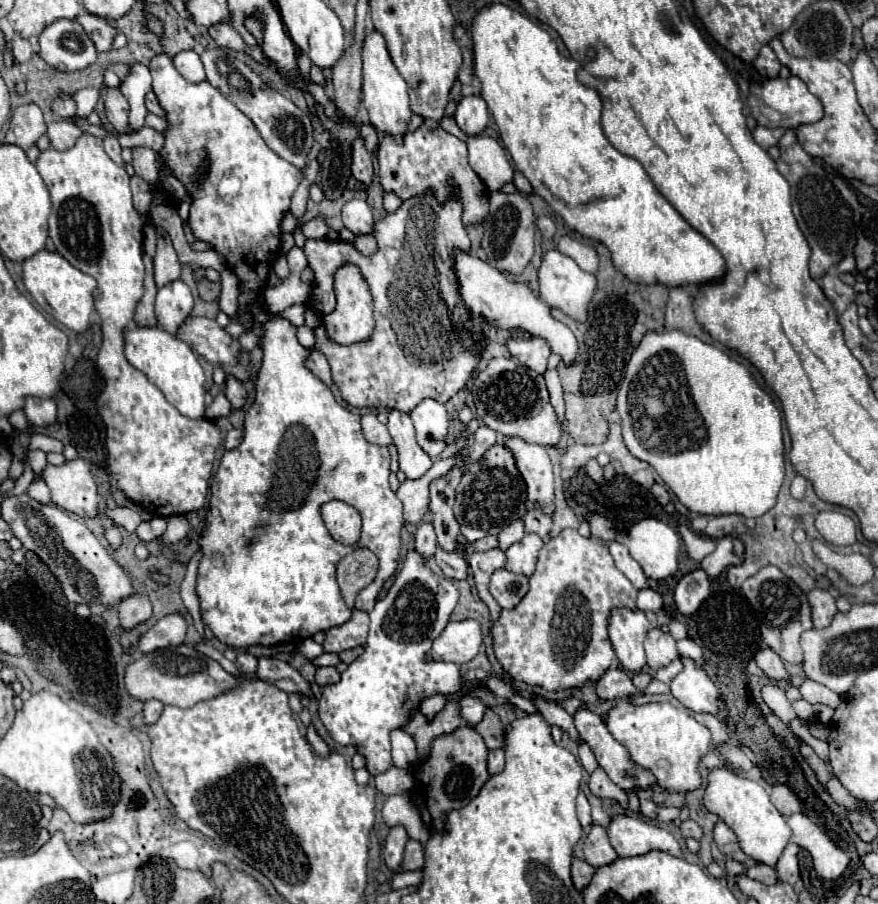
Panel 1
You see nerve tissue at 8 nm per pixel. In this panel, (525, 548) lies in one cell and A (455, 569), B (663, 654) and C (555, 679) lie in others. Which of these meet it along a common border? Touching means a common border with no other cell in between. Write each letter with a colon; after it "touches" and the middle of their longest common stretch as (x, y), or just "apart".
A: apart
B: apart
C: touches (537, 559)

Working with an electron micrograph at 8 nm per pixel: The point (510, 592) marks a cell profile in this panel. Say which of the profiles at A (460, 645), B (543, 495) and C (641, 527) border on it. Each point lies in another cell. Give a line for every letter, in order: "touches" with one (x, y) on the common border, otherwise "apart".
A: apart
B: apart
C: apart

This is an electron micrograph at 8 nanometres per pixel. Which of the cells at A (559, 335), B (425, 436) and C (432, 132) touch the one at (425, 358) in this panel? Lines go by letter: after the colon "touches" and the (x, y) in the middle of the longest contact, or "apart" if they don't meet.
A: touches (458, 280)
B: touches (426, 399)
C: touches (445, 202)

